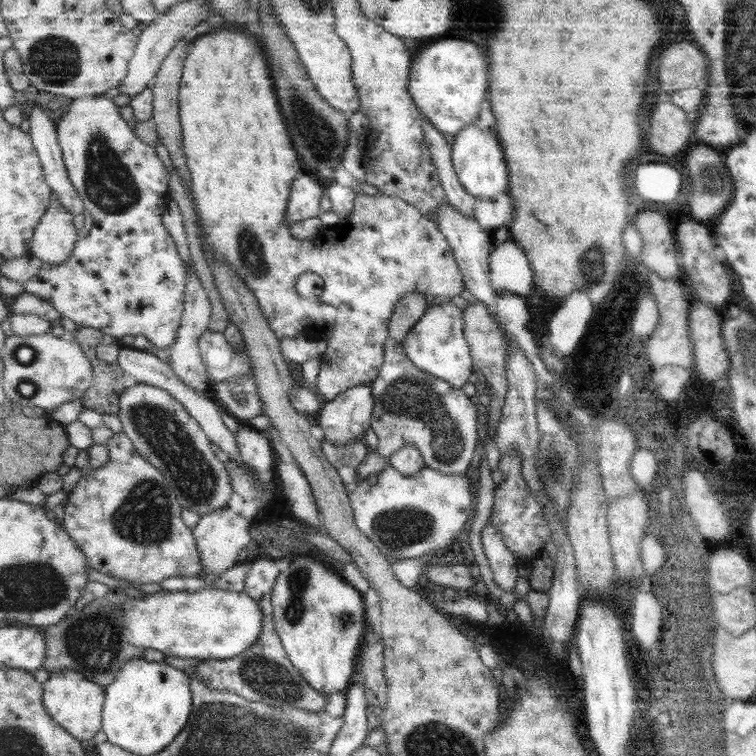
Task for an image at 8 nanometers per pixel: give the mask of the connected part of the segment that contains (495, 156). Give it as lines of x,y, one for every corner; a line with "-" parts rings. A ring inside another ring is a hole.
475,124
466,126
456,137
453,147
454,169
461,184
474,197
486,196
493,202
500,194
508,192
510,185
509,169
503,146
493,130
483,131

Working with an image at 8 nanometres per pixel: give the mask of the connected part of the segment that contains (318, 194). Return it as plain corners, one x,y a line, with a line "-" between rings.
305,172
292,182
291,197
287,206
290,222
319,218
322,215
321,198
326,194
326,184

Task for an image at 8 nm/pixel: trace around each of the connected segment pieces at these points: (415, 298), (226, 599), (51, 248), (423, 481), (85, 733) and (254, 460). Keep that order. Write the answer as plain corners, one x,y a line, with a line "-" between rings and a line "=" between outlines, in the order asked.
410,292
396,306
388,328
388,335
397,342
404,342
411,329
423,318
428,309
427,300
420,292
=
209,584
198,591
160,591
124,602
132,643
153,648
165,656
197,659
232,659
247,652
259,640
264,614
259,603
245,590
221,590
=
52,196
47,214
41,219
40,225
37,226
34,233
31,252
37,258
49,264
64,264
67,262
72,257
76,242
80,240
77,236
75,224
73,224
73,218
75,218
75,215
69,213
56,196
=
389,464
381,473
357,482
357,488
350,492
350,499
357,526
383,555
395,559
433,557
461,534
474,514
471,480
465,474
445,474
427,466
419,471
419,475
405,477
=
71,669
49,672
49,678
43,683
44,705
49,714
65,727
74,737
92,741
104,725
104,704
106,688
87,678
86,673
=
240,421
239,425
236,440
245,464
257,470
258,476
264,482
272,483
276,470
273,470
275,454
273,454
274,448
270,437
245,422

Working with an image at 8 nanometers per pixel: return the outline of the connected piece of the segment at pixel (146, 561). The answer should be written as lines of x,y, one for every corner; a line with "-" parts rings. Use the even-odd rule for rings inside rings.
123,431
113,434
107,446
111,460
80,478
69,492
62,518
64,528
88,556
90,566
113,578
142,583
160,583
172,576
206,576
193,529
184,521
183,508
161,470
136,450
132,439

